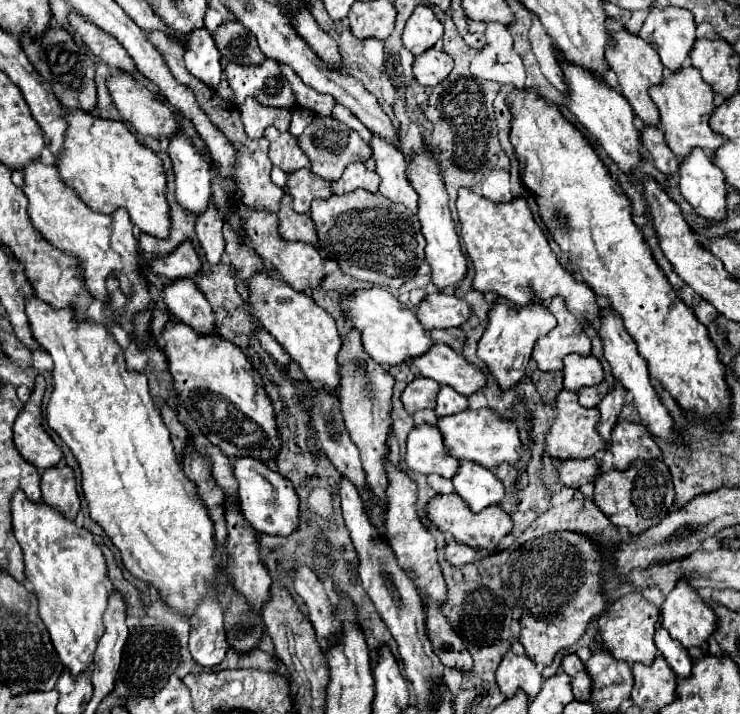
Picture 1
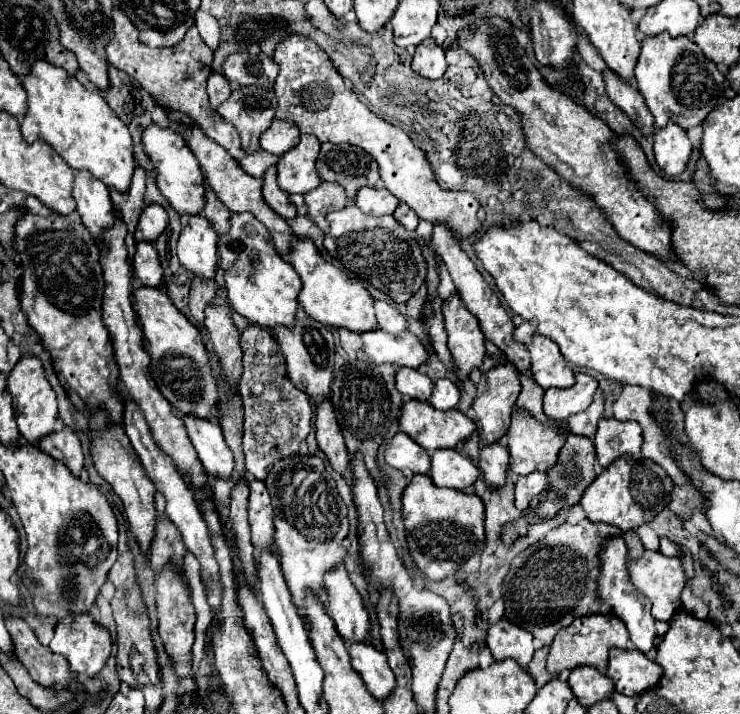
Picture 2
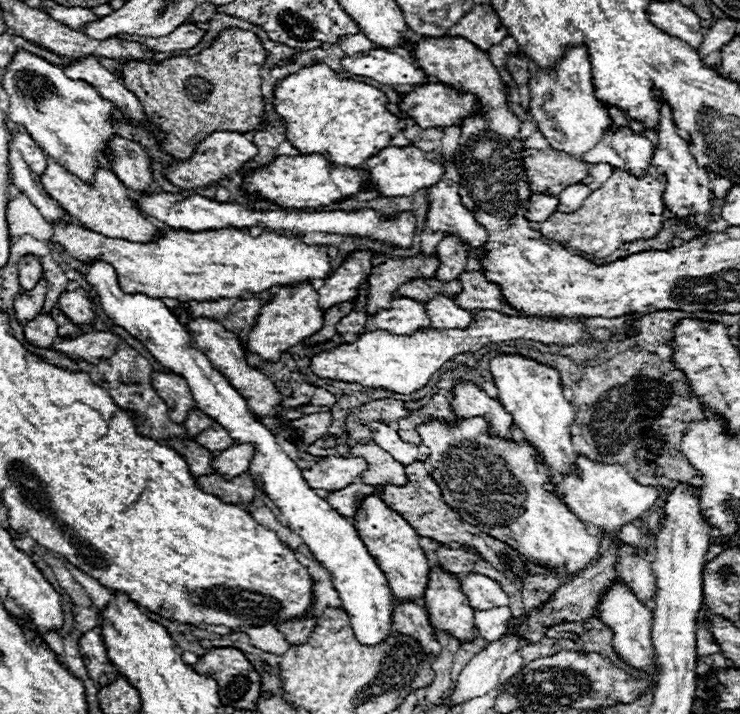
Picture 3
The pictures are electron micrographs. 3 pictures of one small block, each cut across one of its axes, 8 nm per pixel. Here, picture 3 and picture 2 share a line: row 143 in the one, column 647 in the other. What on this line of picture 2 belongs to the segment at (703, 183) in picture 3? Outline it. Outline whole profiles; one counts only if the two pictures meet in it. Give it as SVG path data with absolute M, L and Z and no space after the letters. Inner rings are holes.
M612 648L606 676L612 678L616 692L634 696L652 688L660 680L662 668L656 662L650 662L640 650Z

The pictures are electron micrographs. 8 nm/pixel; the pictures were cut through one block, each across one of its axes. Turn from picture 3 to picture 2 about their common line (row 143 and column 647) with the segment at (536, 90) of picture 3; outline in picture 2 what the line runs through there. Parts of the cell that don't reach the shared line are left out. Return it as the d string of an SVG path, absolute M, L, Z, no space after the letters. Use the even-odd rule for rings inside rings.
M646 548L642 558L632 560L628 556L628 572L632 576L632 584L636 584L636 590L644 592L644 596L648 596L648 600L652 602L652 616L656 620L668 622L674 616L674 612L682 606L680 592L682 592L682 588L686 584L686 574L684 574L684 570L680 566L680 560Z

